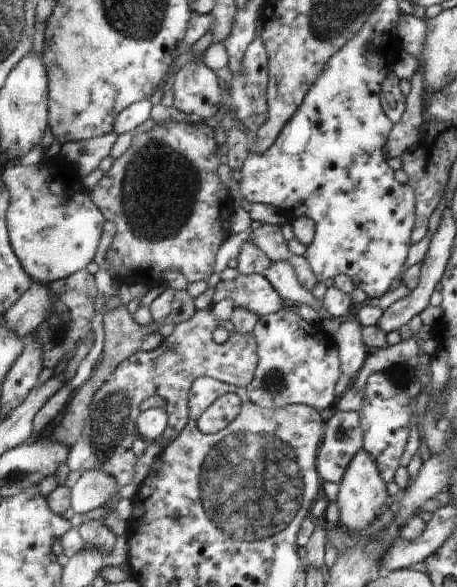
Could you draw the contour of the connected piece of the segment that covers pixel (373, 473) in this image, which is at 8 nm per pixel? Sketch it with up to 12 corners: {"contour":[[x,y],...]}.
{"contour":[[361,450],[339,484],[340,526],[367,528],[388,500],[375,461]]}

